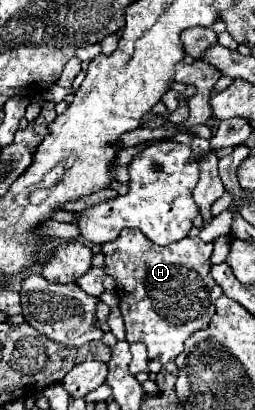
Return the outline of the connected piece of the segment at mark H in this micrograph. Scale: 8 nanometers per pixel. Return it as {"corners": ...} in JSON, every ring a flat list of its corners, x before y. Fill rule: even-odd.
{"corners":[[122,229,120,235,114,241,108,241,102,245,102,251,106,253,106,271,116,279,116,293,120,297,120,313,124,317,126,325,126,341,142,341,148,347,148,359,170,363,176,361,176,357,184,351,186,339,200,331,208,329,208,323,212,315,216,313,214,301,222,295,222,289,212,281,208,269,210,269,210,255,212,255,212,243,204,243,200,237,196,239,180,239,170,245,156,245,148,237,144,237,138,229]]}

